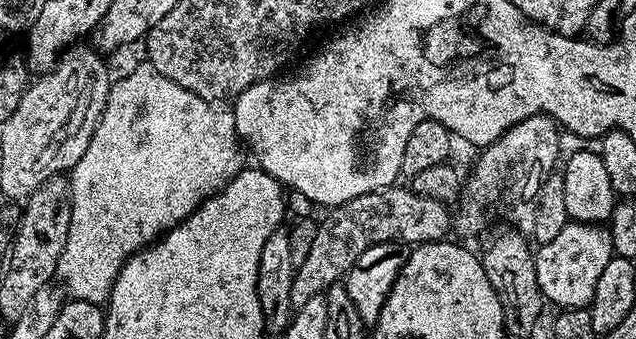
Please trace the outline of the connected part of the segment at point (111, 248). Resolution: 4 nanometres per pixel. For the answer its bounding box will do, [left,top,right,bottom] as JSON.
[57,63,241,306]

